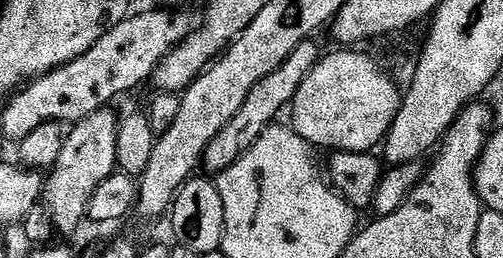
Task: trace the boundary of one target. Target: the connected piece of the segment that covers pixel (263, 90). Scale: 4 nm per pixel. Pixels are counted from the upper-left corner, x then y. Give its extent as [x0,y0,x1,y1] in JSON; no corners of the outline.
[201,41,320,177]

